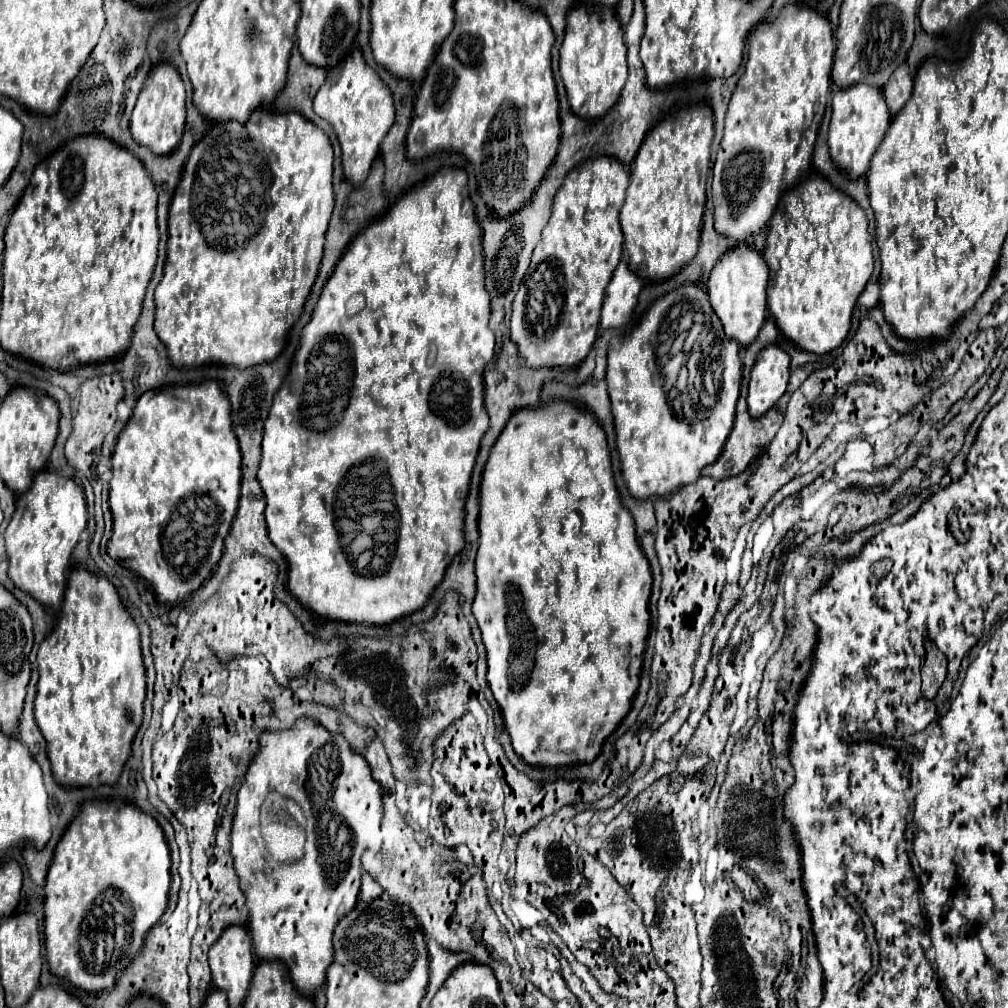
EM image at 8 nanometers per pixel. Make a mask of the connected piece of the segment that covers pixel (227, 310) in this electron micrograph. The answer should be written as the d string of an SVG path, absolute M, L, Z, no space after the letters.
M256 110L252 112L250 120L242 126L236 126L234 130L234 122L228 122L228 124L212 124L210 132L192 148L192 154L188 158L188 164L184 168L184 174L182 174L182 180L174 192L174 198L172 198L172 204L170 204L170 218L168 218L168 230L170 230L170 238L168 238L168 258L166 258L166 268L164 268L164 276L156 288L156 332L160 336L160 340L164 342L166 350L168 350L168 358L170 362L176 366L176 368L198 368L198 366L204 366L204 364L224 364L224 366L236 366L236 368L250 368L250 366L256 366L256 364L266 364L266 362L272 362L284 348L284 340L290 332L290 328L294 326L294 322L300 318L302 314L302 308L304 308L304 302L314 286L314 280L318 276L318 268L320 268L320 262L322 262L322 256L324 256L324 234L328 230L328 220L330 220L330 214L332 214L332 160L334 160L334 152L332 152L332 144L328 140L328 136L316 128L312 122L304 122L300 114L296 112L284 112L284 114L274 114L274 112L268 112L268 110Z

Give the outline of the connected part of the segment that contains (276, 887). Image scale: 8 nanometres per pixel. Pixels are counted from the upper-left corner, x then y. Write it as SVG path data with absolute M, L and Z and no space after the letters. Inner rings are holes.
M302 718L290 730L264 732L260 736L260 750L238 792L232 856L240 888L250 908L248 930L254 940L254 952L262 960L284 962L300 996L312 996L314 990L326 982L326 970L334 962L334 928L356 906L360 894L360 858L376 838L380 824L380 784L372 778L364 756L354 752L342 734L332 734L324 726ZM312 770L318 772L318 782L332 786L332 792L350 792L350 808L336 808L342 814L340 830L322 830L318 836L308 832L310 836L306 836L302 858L296 860L296 864L292 862L274 870L264 850L264 836L260 834L260 806L274 790L308 810L314 782L314 778L310 778Z

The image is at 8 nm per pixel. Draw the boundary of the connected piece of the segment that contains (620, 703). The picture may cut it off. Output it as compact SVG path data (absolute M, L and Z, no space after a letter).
M548 402L546 406L540 406L540 408L524 408L524 410L518 410L512 414L512 418L508 420L504 432L498 436L496 444L492 446L492 452L490 452L490 458L486 462L486 468L484 468L484 476L482 476L482 486L480 486L480 548L478 548L478 554L476 558L480 558L482 564L478 564L476 568L476 574L478 574L478 592L476 592L476 598L474 598L474 604L472 604L472 612L478 620L478 626L480 626L480 632L482 632L482 640L486 644L486 650L488 650L488 672L486 672L486 682L490 686L490 690L494 692L494 698L502 710L502 716L504 716L504 726L510 734L510 740L512 740L512 746L514 746L514 752L530 766L542 766L542 768L556 768L556 766L578 766L578 764L590 764L602 750L602 744L604 740L616 730L616 726L624 720L624 716L628 714L630 706L632 706L632 698L638 690L638 684L640 684L640 670L642 670L642 660L644 660L644 650L646 650L646 638L648 638L648 632L650 632L650 610L648 610L648 604L650 604L650 590L652 590L652 574L650 574L650 564L646 560L646 556L642 554L640 546L638 546L638 540L636 540L636 530L634 530L634 520L632 520L632 514L622 506L620 498L618 498L618 490L616 490L616 484L614 484L614 478L612 478L612 468L610 468L610 454L608 454L608 444L606 444L606 436L604 436L604 430L602 426L592 418L590 412L582 410L582 408L576 408L572 406L570 402Z

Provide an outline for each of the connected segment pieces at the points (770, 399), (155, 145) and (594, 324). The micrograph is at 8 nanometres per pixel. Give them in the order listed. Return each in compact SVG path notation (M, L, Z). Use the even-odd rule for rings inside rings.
M776 344L764 348L752 368L748 412L752 418L764 416L786 392L790 378L790 356Z
M166 62L154 66L130 118L130 130L134 140L142 146L148 146L158 156L170 154L176 150L184 134L184 120L186 120L186 92L180 74L172 64Z
M602 156L588 168L590 170L572 170L566 176L556 194L550 222L542 232L530 268L524 274L522 288L514 300L510 338L516 342L518 354L528 368L576 368L588 356L598 336L604 292L622 256L624 234L620 228L620 208L624 204L630 174L612 156Z

